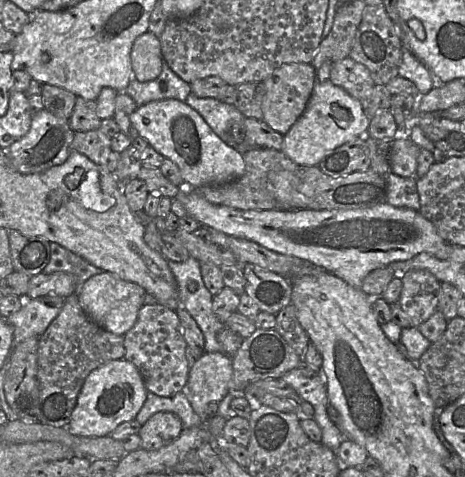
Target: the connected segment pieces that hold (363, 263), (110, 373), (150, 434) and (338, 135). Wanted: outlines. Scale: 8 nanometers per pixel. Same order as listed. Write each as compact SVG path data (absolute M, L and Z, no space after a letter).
M181 188L173 199L179 200L187 214L198 221L202 225L201 227L250 240L274 252L305 260L359 289L362 281L371 271L387 267L394 262L409 260L423 252L437 253L446 244L435 226L419 211L394 207L387 203L353 210L239 210L212 204L194 191Z
M125 358L108 361L87 376L67 429L76 436L92 438L108 436L120 424L136 420L147 394L144 380L134 364Z
M158 412L142 425L138 435L141 448L157 450L175 441L183 430L180 418L172 412Z
M316 79L307 107L300 118L283 136L281 151L292 161L302 166L318 166L322 158L333 149L363 137L369 121L361 103L343 88L330 82Z

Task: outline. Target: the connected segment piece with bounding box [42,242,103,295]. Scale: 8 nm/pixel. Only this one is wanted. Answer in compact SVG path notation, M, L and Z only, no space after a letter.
M50 242L50 260L42 273L51 274L54 272L66 272L74 275L77 282L76 295L78 295L78 288L103 270L58 243Z

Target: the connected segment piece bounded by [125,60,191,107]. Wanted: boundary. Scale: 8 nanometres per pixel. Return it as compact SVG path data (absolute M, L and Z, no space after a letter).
M164 62L160 75L152 81L140 82L131 75L131 80L125 92L133 98L137 107L151 101L176 99L185 102L191 93L190 84L182 80Z

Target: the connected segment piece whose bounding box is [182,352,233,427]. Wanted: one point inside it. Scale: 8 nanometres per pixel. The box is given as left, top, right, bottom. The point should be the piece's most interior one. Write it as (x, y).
(208, 381)

